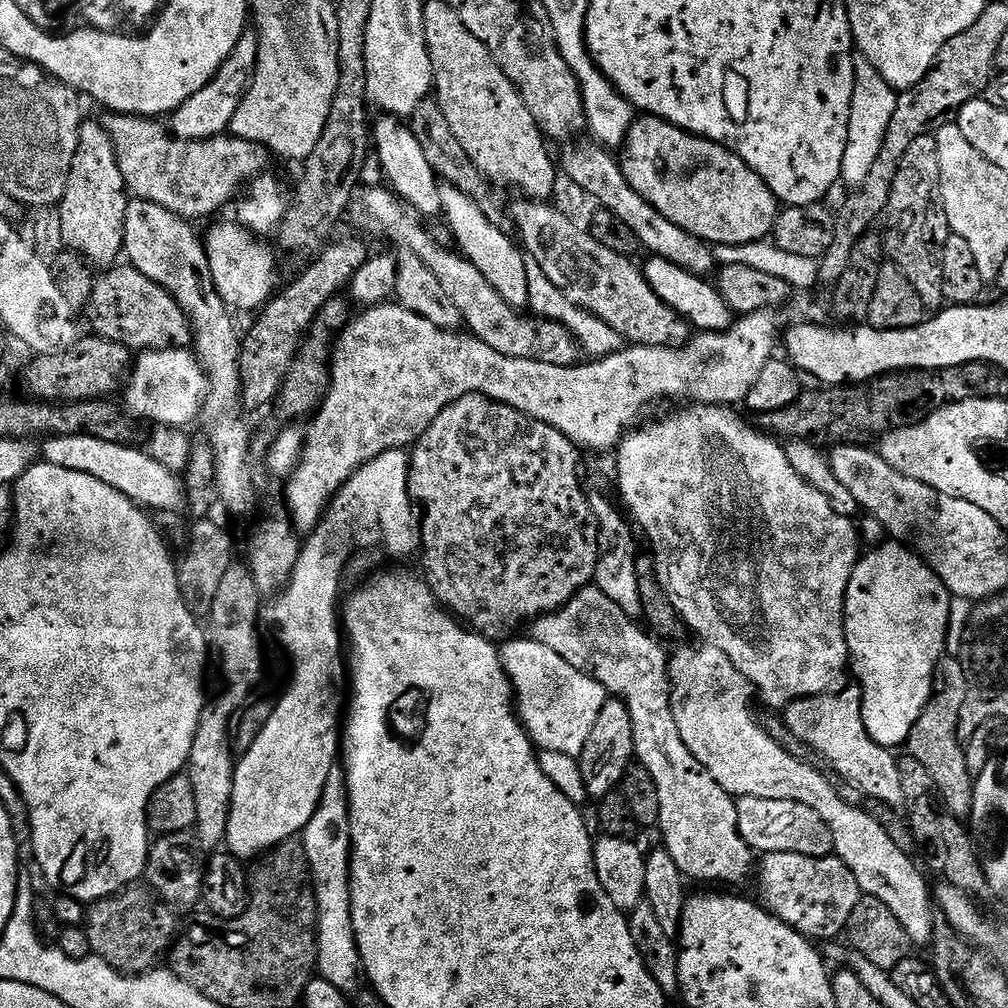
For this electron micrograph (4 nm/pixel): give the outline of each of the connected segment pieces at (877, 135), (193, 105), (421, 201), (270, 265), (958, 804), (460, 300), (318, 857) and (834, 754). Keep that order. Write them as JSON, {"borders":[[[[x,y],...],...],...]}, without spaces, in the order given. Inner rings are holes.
{"borders":[[[[854,55],[854,98],[850,102],[850,126],[848,127],[848,141],[846,142],[846,154],[842,154],[842,170],[840,180],[848,183],[849,189],[857,188],[874,166],[878,158],[878,150],[882,150],[882,138],[886,138],[886,126],[890,126],[890,117],[894,115],[897,89],[892,88],[870,66],[865,56]]],[[[245,30],[241,34],[234,50],[230,50],[230,58],[222,62],[218,74],[214,74],[211,82],[202,86],[198,94],[186,98],[184,105],[171,113],[171,135],[178,137],[179,140],[209,140],[215,136],[223,136],[231,129],[234,114],[238,114],[238,106],[242,106],[242,98],[248,92],[252,76],[256,73],[261,43],[261,37],[255,31]]],[[[380,119],[384,120],[378,121],[377,124],[375,121],[374,124],[374,156],[375,159],[376,156],[380,159],[380,168],[384,171],[385,178],[388,179],[386,181],[387,187],[409,209],[417,208],[424,216],[439,217],[442,206],[441,185],[430,166],[430,162],[426,162],[426,153],[422,151],[422,146],[418,146],[418,138],[414,138],[411,127],[399,119]]],[[[235,222],[214,225],[209,230],[208,236],[206,232],[204,250],[208,255],[214,286],[222,302],[226,302],[229,309],[237,313],[238,311],[255,313],[263,309],[277,291],[276,256],[264,244],[267,243],[261,242],[248,229]]],[[[955,655],[941,656],[932,679],[932,696],[926,702],[914,730],[910,730],[906,745],[907,755],[918,758],[923,768],[934,778],[934,786],[951,816],[968,818],[972,815],[974,779],[966,770],[965,745],[958,738],[958,714],[962,714],[962,701],[968,693],[968,673],[962,670]]],[[[387,187],[365,190],[364,212],[368,215],[369,222],[378,228],[382,235],[389,236],[394,243],[401,244],[401,249],[414,253],[418,258],[422,258],[422,262],[426,262],[426,266],[430,266],[434,278],[442,282],[442,290],[446,290],[454,306],[458,306],[458,314],[462,314],[464,319],[463,327],[476,339],[486,342],[490,350],[498,350],[498,354],[506,354],[506,358],[526,358],[567,368],[581,359],[579,344],[562,324],[557,324],[555,320],[533,318],[511,308],[498,294],[498,290],[491,288],[486,278],[482,278],[478,266],[474,266],[455,251],[447,252],[442,245],[431,240],[427,232],[407,216],[409,213],[401,201]]],[[[337,766],[330,770],[330,778],[326,778],[326,786],[318,802],[318,810],[314,810],[314,818],[310,818],[310,822],[304,827],[302,843],[306,850],[306,858],[310,858],[312,885],[316,891],[316,905],[318,906],[316,966],[319,979],[325,980],[330,986],[338,986],[338,990],[345,994],[355,993],[357,991],[356,979],[361,979],[362,976],[362,965],[352,925],[352,835],[348,817],[348,785],[344,782],[343,767]]],[[[841,687],[827,696],[795,700],[783,709],[784,725],[798,738],[802,738],[806,746],[813,748],[840,777],[859,788],[868,800],[881,800],[890,807],[899,809],[904,799],[902,782],[898,778],[897,757],[889,749],[878,746],[878,742],[868,736],[862,722],[859,687],[851,687]]]]}

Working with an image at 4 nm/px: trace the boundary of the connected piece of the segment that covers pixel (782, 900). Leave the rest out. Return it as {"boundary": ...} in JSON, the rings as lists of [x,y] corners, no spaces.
{"boundary":[[[770,852],[759,861],[758,876],[760,872],[760,896],[769,912],[778,917],[784,924],[789,924],[796,932],[801,932],[813,942],[832,942],[836,936],[845,931],[850,922],[850,914],[854,914],[854,906],[862,899],[862,893],[854,874],[842,862],[839,856],[833,854],[814,858],[806,854],[790,854],[789,852]]]}

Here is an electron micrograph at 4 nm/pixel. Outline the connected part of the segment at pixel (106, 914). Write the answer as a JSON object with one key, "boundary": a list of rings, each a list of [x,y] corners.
{"boundary":[[[129,886],[117,892],[114,896],[91,901],[87,905],[82,925],[86,938],[90,938],[92,955],[99,956],[111,968],[125,974],[143,974],[159,969],[162,961],[171,952],[173,944],[178,939],[178,928],[176,932],[177,913],[164,901],[153,895],[147,887],[140,887]]]}

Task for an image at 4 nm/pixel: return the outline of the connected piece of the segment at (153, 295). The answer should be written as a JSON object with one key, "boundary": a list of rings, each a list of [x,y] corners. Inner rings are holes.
{"boundary":[[[113,266],[95,281],[93,294],[86,307],[86,315],[92,323],[91,331],[110,342],[118,342],[133,350],[151,350],[153,348],[188,348],[193,343],[192,324],[187,314],[178,306],[178,302],[158,282],[150,282],[146,274],[131,266]]]}

